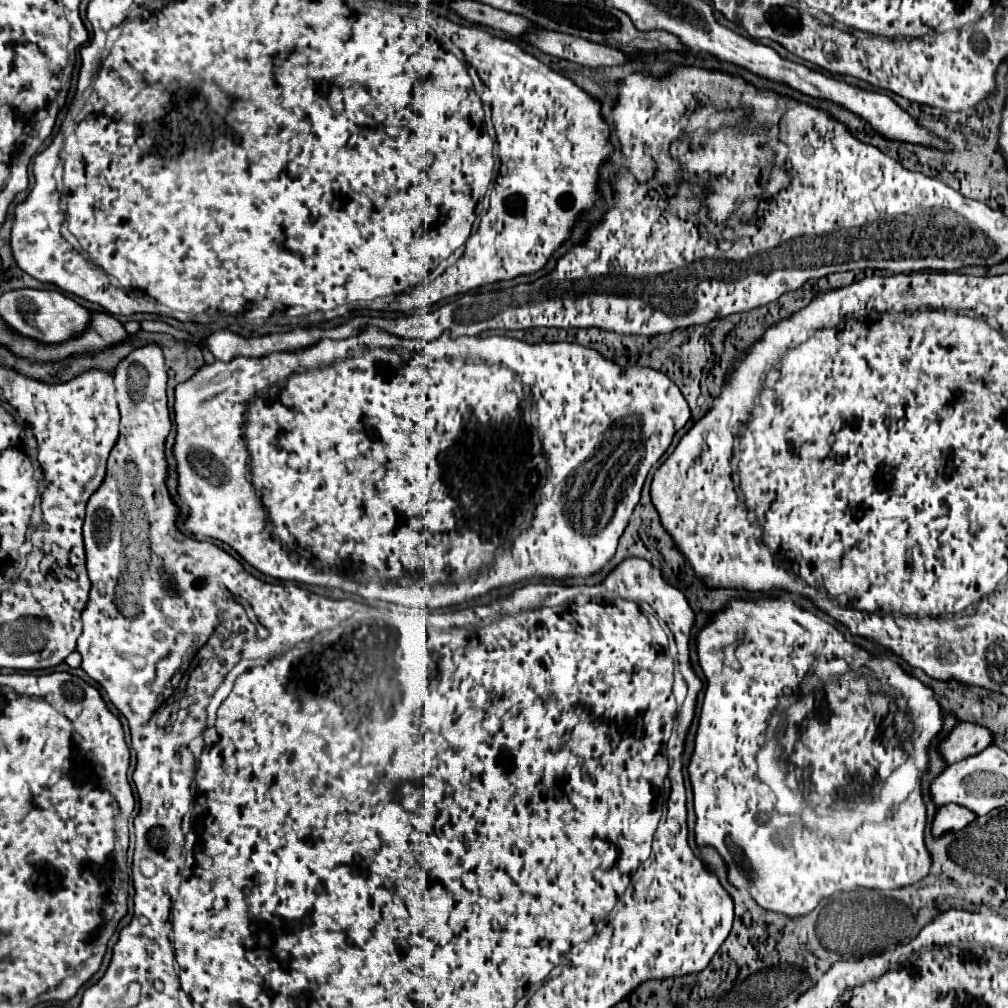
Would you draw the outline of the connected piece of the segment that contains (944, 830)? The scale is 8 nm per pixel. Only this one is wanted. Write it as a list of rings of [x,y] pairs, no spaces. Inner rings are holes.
[[[947,804],[941,806],[933,818],[933,836],[941,836],[941,834],[949,834],[949,832],[957,832],[963,830],[969,822],[975,820],[975,814],[963,806],[957,804]]]

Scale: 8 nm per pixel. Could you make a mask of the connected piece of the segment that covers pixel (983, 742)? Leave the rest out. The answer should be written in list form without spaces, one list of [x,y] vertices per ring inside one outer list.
[[[959,722],[947,738],[939,744],[939,754],[947,764],[959,762],[961,758],[969,758],[973,754],[979,754],[991,744],[991,732],[985,730],[979,724],[971,722]]]

